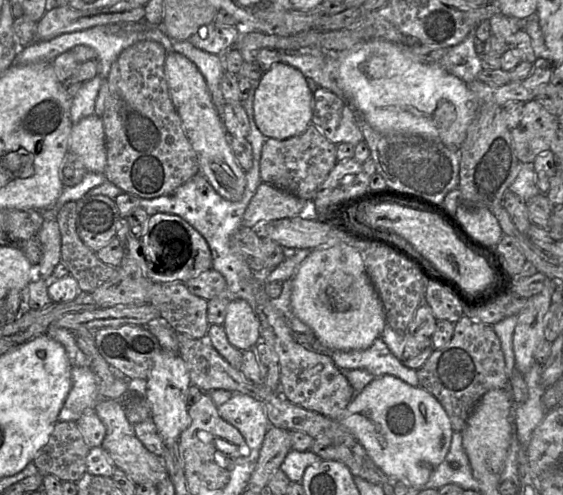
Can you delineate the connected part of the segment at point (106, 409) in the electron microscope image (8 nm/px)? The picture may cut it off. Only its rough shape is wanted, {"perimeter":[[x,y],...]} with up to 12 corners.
{"perimeter":[[102,398],[94,409],[106,436],[134,435],[120,401]]}

